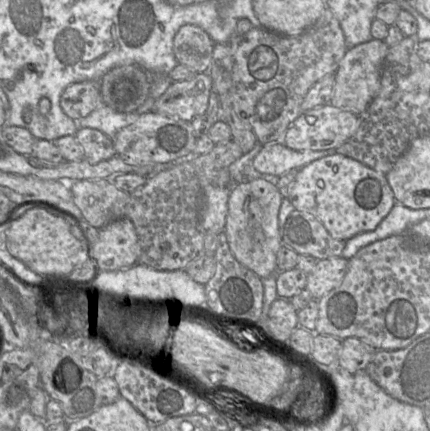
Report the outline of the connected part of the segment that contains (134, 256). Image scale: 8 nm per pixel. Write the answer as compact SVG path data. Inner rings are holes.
M127 217L113 220L99 229L95 243L91 241L88 254L94 259L99 271L115 271L129 268L139 261L139 239L132 221Z

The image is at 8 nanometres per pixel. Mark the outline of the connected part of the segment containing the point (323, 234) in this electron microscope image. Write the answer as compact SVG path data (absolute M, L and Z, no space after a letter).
M294 209L282 229L282 244L318 260L341 256L345 241L333 238L314 215Z

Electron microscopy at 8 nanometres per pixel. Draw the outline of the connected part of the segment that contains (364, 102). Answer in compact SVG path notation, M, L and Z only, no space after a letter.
M371 39L348 49L335 72L330 104L357 116L365 112L380 89L381 71L388 51L384 40Z

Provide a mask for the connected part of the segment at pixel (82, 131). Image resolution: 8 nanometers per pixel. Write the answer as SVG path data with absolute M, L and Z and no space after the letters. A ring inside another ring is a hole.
M79 128L75 137L83 148L84 158L92 164L116 155L112 138L97 129Z

